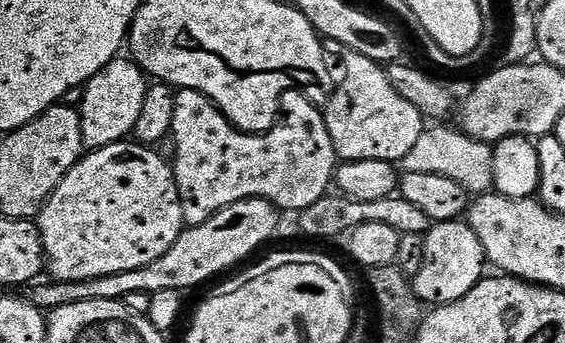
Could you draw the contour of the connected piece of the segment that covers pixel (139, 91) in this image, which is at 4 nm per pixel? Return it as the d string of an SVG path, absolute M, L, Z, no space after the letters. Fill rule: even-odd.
M130 58L110 60L82 89L84 92L81 115L84 141L91 146L102 146L130 137L141 114L143 96L147 93L148 87L143 69L134 60Z

